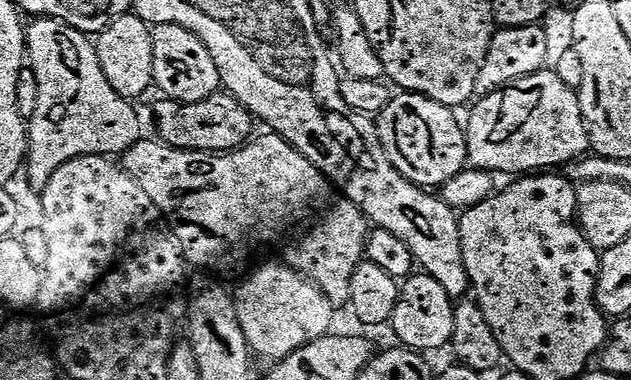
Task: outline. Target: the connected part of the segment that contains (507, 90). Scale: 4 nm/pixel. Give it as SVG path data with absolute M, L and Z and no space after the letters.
M546 68L527 76L519 76L519 80L511 80L497 90L488 91L482 97L485 99L474 108L469 122L467 118L469 162L482 170L506 170L507 173L516 175L518 172L545 172L550 168L561 168L564 162L572 163L588 155L589 126L585 123L585 110L581 107L581 98L573 91L572 84L565 81L569 80L564 73L556 74L552 68Z

